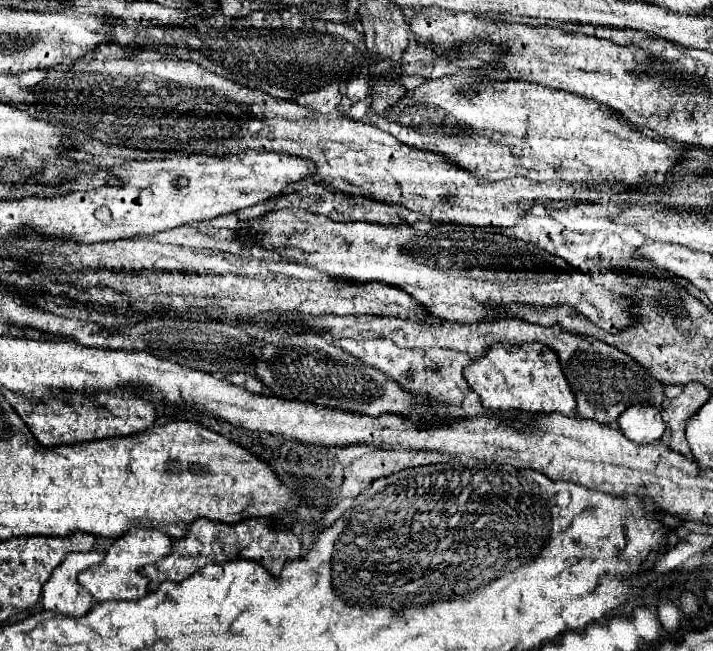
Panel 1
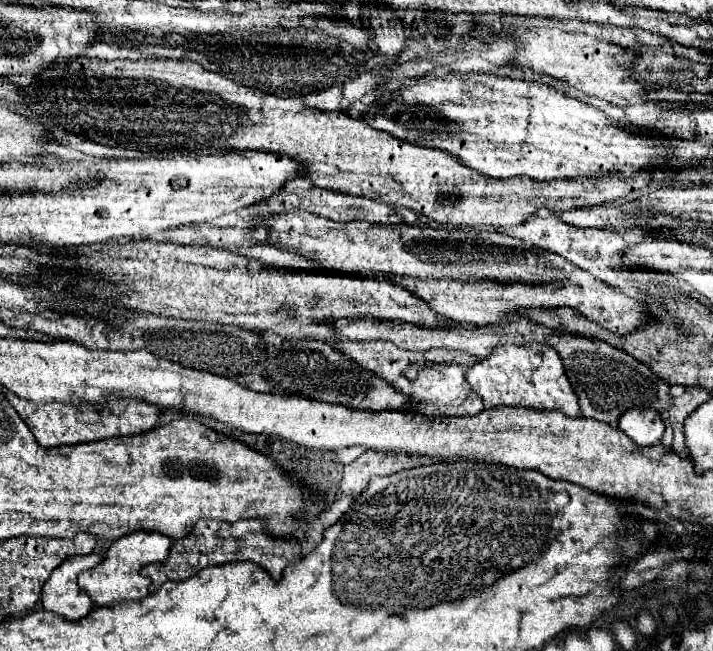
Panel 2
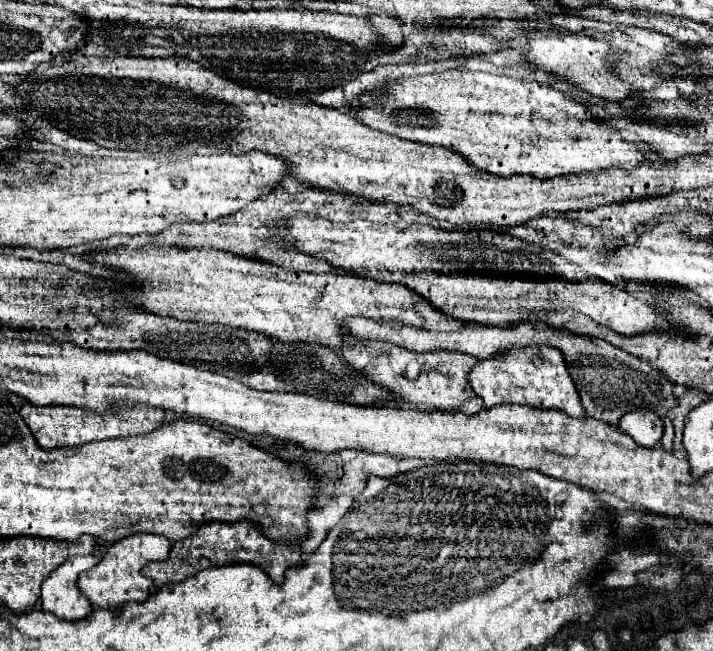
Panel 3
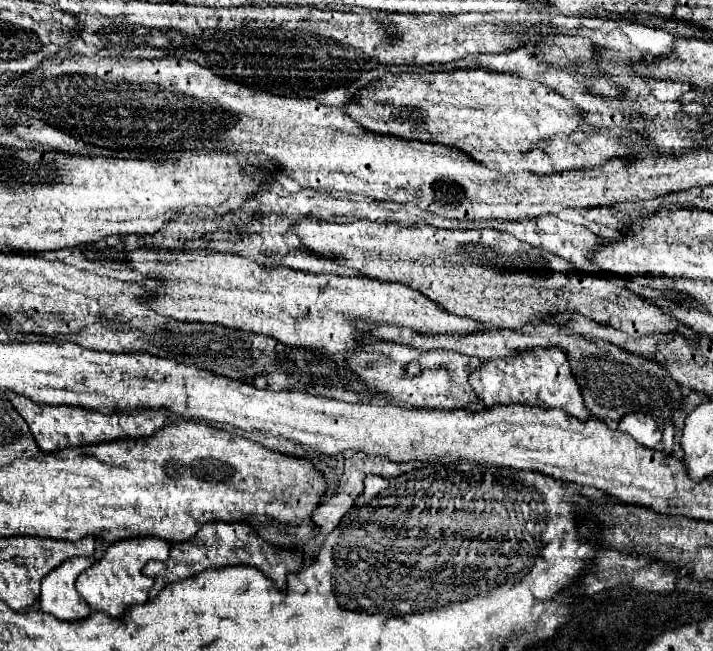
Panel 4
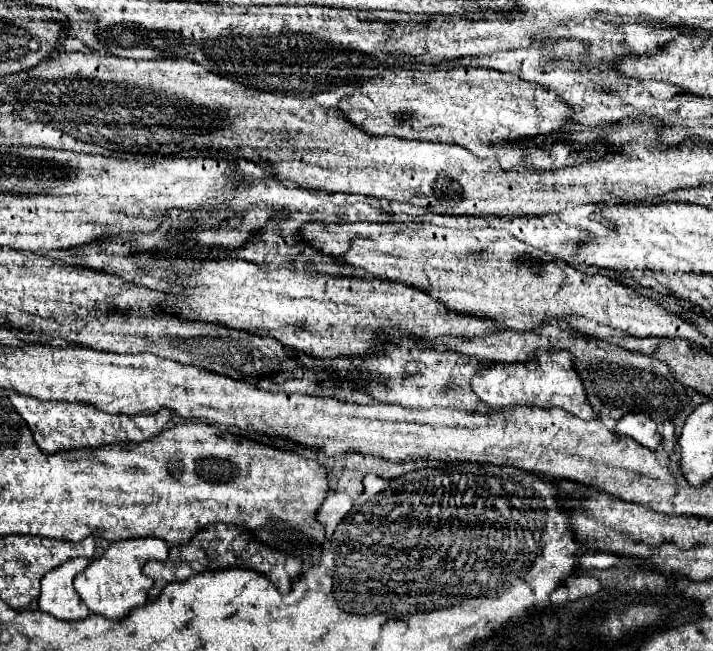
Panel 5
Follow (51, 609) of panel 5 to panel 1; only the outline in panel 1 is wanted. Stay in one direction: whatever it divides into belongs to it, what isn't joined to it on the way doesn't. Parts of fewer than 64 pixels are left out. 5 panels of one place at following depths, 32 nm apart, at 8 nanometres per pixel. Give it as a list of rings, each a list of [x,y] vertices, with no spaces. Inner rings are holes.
[[[102,552],[68,554],[42,588],[44,608],[64,616],[74,616],[74,618],[88,614],[92,608],[92,596],[88,596],[88,592],[80,588],[80,584],[76,582],[76,576],[82,570],[94,564],[100,564],[102,558],[104,558]]]

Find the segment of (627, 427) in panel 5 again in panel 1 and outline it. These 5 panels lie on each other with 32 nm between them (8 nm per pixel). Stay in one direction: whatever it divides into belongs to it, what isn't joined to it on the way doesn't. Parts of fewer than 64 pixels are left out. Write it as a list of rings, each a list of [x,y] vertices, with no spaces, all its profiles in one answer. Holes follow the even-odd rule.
[[[634,406],[628,408],[628,412],[620,414],[618,420],[620,430],[624,436],[634,440],[636,444],[654,444],[664,434],[664,420],[658,408],[652,406]]]

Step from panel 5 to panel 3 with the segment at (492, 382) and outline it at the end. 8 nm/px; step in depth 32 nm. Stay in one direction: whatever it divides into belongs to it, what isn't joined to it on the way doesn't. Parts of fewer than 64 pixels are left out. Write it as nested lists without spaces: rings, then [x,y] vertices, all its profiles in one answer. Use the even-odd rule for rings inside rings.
[[[528,346],[528,348],[510,348],[506,354],[482,360],[472,368],[468,382],[476,396],[484,400],[486,408],[492,408],[496,404],[526,404],[526,406],[556,406],[564,410],[572,418],[586,418],[584,406],[580,402],[580,394],[576,390],[574,380],[570,378],[568,366],[564,362],[564,354],[558,348],[552,346]]]

